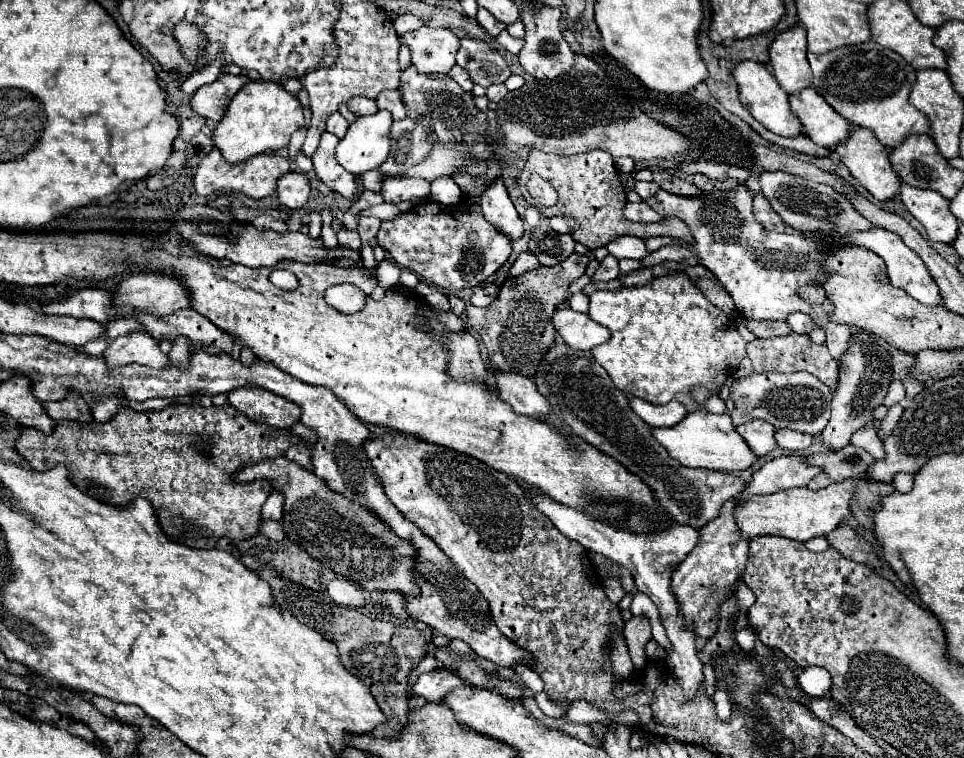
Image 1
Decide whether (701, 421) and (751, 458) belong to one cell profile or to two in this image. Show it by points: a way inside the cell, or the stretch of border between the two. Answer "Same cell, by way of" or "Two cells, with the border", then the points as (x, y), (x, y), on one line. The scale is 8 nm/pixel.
Same cell, by way of (748, 458)

